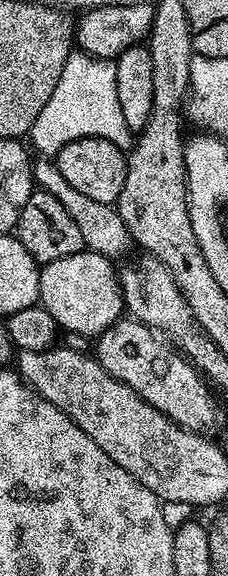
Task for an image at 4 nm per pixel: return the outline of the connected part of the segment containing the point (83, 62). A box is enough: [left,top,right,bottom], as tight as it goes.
[29,49,125,157]

